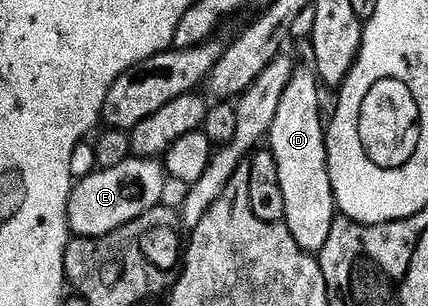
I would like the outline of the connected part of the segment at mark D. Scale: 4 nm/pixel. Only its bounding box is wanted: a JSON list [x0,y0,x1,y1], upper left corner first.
[267,65,338,253]

